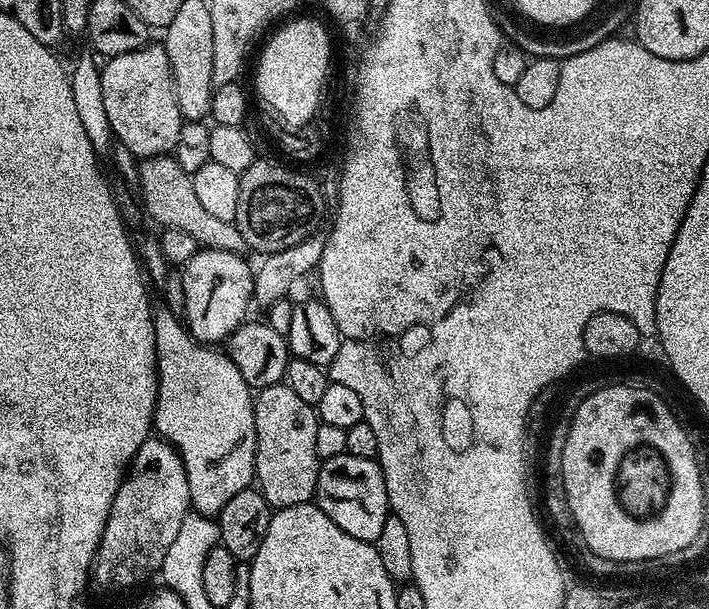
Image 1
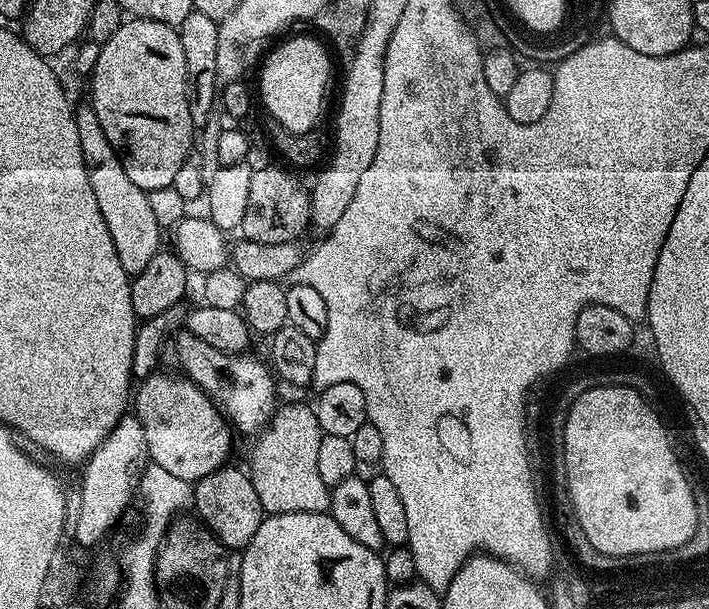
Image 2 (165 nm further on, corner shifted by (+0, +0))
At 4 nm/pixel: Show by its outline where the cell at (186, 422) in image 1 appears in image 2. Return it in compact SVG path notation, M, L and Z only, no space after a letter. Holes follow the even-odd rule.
M152 373L139 383L132 402L134 412L144 426L151 463L194 484L229 461L232 430L203 389L186 376L162 373Z

